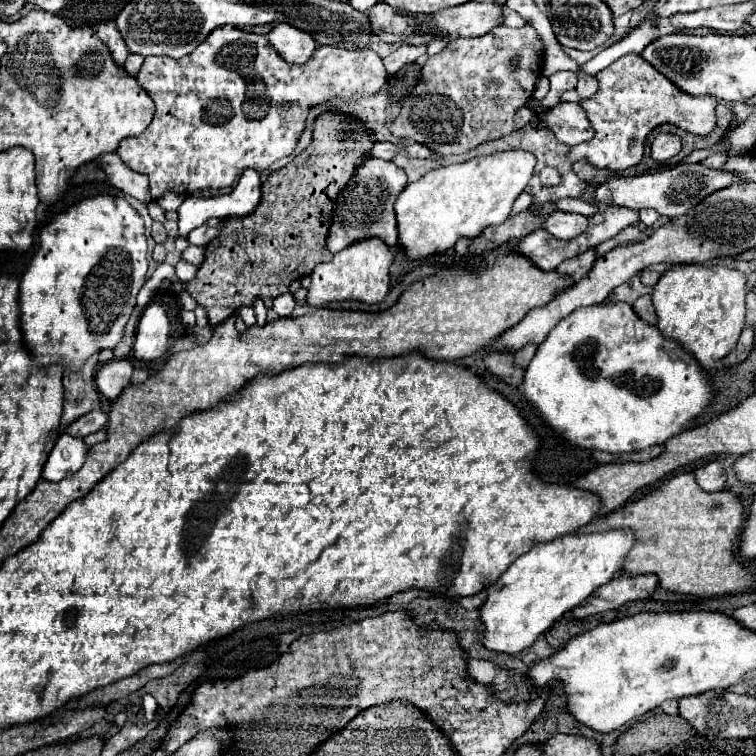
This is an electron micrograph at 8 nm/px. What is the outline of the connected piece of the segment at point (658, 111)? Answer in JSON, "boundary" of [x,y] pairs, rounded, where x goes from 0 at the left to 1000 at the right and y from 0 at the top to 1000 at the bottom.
{"boundary":[[[828,71],[788,98],[794,119],[786,130],[770,132],[788,180],[772,190],[765,190],[754,201],[754,212],[778,209],[788,222],[828,225],[849,212],[854,180],[873,164],[892,164],[913,177],[939,177],[947,167],[947,132],[942,127],[918,130],[886,111],[873,95],[860,90],[847,71]]]}

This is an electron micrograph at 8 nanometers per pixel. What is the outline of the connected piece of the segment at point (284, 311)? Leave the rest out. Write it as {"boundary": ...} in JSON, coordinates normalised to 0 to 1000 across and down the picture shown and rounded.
{"boundary":[[[373,389],[373,392],[368,392],[368,397],[362,397],[362,407],[360,407],[360,410],[362,410],[370,421],[381,421],[381,418],[386,418],[389,405],[392,405],[392,399],[389,399],[386,389]]]}

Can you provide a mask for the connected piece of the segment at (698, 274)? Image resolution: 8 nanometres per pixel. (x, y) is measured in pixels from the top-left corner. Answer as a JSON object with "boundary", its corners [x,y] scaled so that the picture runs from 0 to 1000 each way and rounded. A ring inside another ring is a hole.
{"boundary":[[[892,349],[865,378],[862,402],[870,418],[870,437],[876,444],[894,450],[905,463],[921,471],[921,479],[939,489],[950,476],[955,476],[966,463],[971,463],[979,439],[984,434],[984,394],[987,394],[987,365],[976,357],[960,352],[923,352],[923,349]]]}

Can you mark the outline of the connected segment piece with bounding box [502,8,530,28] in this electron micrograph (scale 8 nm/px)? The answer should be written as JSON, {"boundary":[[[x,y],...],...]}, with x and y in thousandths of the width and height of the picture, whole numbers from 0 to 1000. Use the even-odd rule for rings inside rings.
{"boundary":[[[669,11],[669,13],[667,13],[667,24],[669,24],[669,26],[667,26],[664,32],[667,32],[667,34],[675,34],[675,37],[690,37],[690,34],[701,32],[696,24],[690,24],[688,19],[677,16],[675,11]]]}

